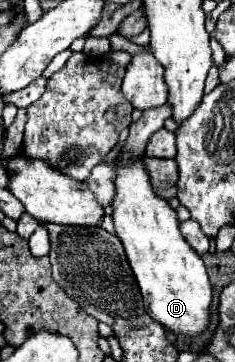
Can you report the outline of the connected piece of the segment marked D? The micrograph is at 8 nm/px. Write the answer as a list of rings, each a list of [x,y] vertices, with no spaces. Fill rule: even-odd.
[[[142,159],[118,165],[116,171],[118,191],[112,203],[112,219],[116,235],[126,249],[126,257],[134,271],[148,315],[176,335],[200,337],[208,329],[212,305],[212,285],[200,255],[196,255],[184,241],[178,229],[176,211],[168,205],[168,201],[156,197]]]

